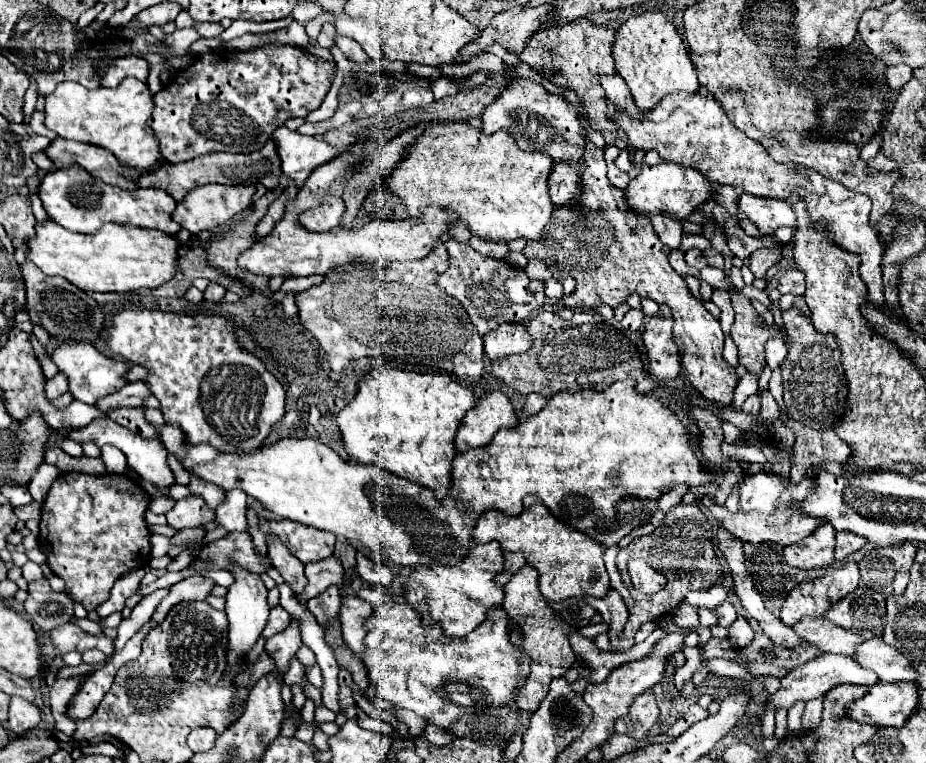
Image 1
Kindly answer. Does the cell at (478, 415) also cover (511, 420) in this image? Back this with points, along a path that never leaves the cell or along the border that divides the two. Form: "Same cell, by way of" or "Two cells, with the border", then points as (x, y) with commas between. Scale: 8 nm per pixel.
Same cell, by way of (497, 412)

